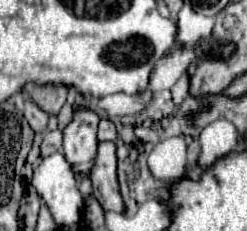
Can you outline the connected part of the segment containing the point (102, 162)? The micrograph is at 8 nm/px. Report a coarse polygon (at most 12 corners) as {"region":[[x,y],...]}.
{"region":[[100,143],[90,173],[102,209],[124,213],[116,145]]}

